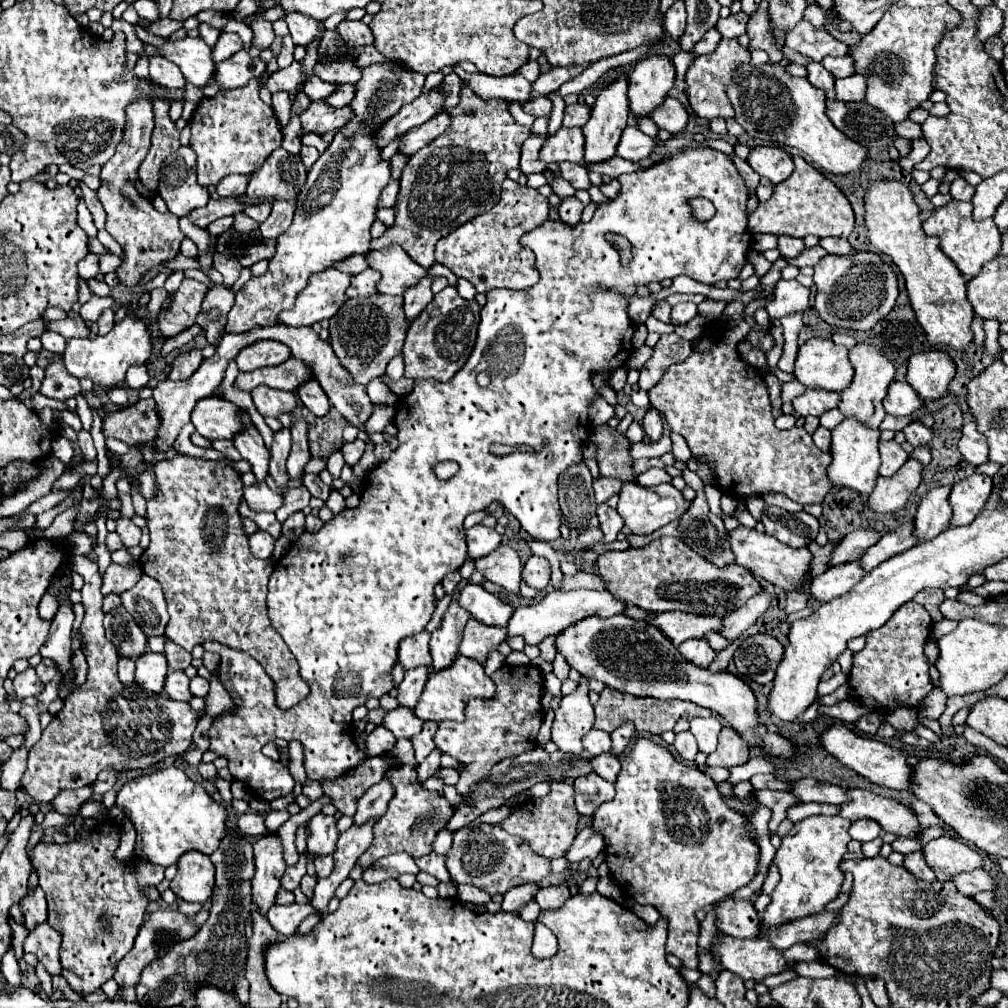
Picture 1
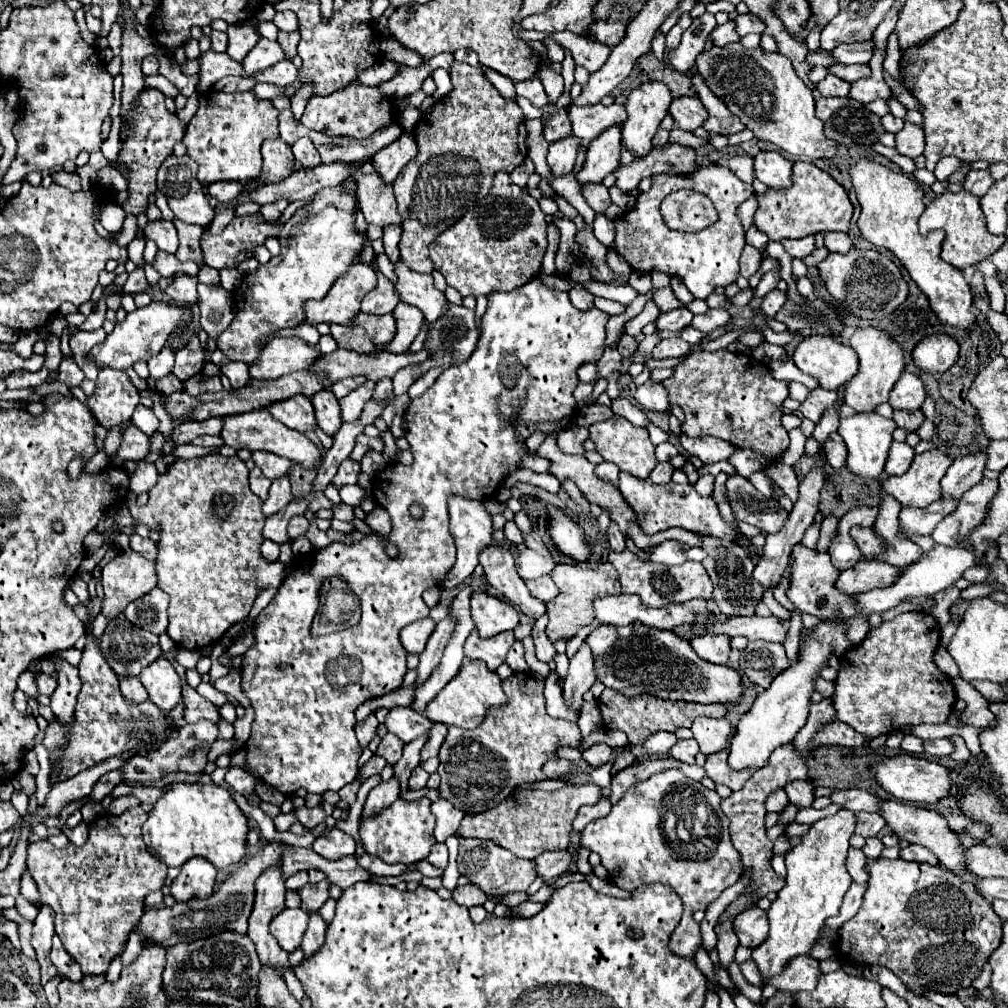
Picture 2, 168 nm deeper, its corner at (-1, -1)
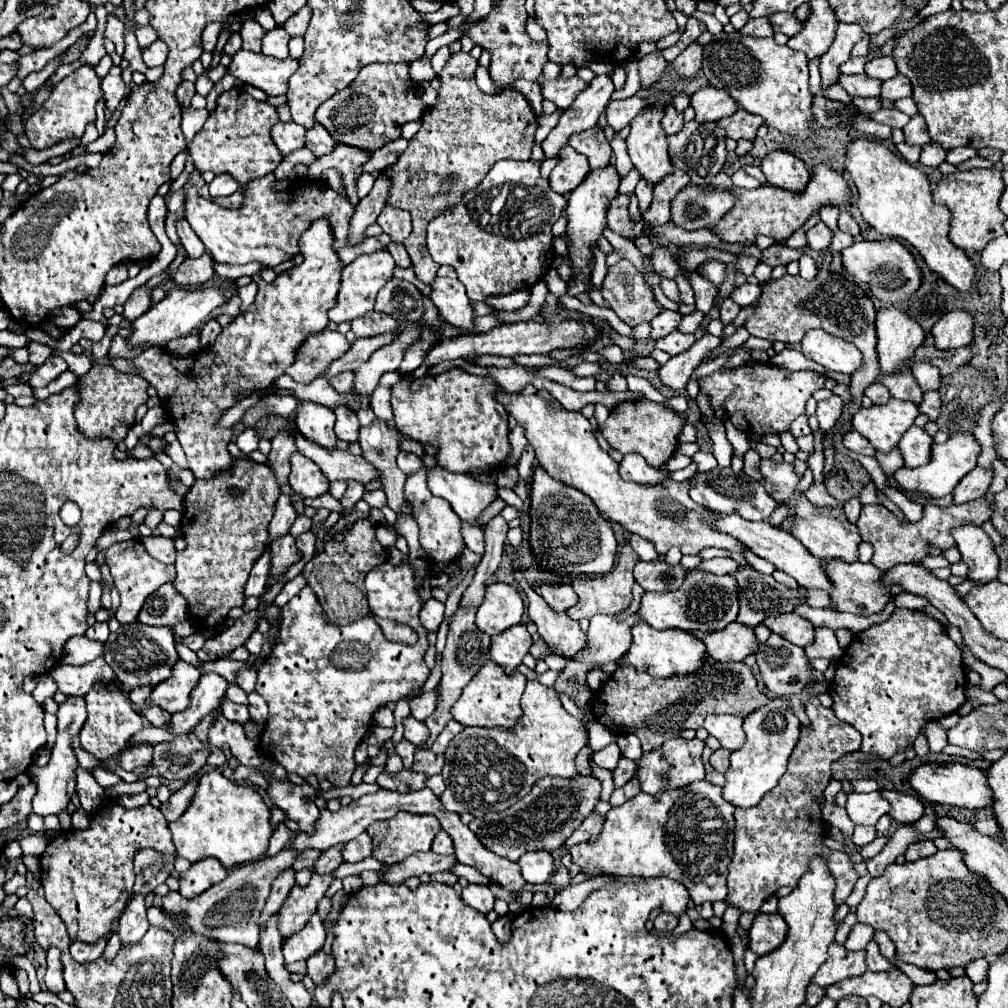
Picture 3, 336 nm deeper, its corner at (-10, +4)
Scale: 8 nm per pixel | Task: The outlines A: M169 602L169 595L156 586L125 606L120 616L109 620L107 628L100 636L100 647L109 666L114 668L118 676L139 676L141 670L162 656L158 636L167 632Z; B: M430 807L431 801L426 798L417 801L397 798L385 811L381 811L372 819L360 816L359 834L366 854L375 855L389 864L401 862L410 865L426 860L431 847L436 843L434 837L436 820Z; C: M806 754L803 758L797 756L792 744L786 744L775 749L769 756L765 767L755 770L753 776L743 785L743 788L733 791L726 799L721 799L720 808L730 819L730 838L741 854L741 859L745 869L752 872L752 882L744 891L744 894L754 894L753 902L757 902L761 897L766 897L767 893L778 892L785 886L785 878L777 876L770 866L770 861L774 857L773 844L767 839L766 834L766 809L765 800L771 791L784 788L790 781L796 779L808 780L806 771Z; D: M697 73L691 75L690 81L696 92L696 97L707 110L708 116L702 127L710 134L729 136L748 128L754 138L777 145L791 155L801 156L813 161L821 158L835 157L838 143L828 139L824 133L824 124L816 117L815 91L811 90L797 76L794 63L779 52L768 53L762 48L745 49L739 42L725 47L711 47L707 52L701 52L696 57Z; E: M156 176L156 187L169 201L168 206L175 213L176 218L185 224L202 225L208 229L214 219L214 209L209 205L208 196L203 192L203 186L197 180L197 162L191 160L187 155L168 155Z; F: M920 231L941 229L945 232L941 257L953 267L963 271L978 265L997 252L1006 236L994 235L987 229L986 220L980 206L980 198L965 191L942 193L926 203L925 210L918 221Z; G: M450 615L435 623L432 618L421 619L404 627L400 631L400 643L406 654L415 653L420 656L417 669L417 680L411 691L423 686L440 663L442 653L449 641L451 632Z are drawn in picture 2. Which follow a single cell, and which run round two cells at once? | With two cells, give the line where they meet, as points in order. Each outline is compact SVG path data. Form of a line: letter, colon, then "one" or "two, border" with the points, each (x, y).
A: two, border (122, 615), (134, 625), (158, 635)
B: one
C: one
D: two, border (697, 71), (716, 96), (746, 127)
E: one
F: one
G: two, border (436, 623), (428, 640), (420, 656)

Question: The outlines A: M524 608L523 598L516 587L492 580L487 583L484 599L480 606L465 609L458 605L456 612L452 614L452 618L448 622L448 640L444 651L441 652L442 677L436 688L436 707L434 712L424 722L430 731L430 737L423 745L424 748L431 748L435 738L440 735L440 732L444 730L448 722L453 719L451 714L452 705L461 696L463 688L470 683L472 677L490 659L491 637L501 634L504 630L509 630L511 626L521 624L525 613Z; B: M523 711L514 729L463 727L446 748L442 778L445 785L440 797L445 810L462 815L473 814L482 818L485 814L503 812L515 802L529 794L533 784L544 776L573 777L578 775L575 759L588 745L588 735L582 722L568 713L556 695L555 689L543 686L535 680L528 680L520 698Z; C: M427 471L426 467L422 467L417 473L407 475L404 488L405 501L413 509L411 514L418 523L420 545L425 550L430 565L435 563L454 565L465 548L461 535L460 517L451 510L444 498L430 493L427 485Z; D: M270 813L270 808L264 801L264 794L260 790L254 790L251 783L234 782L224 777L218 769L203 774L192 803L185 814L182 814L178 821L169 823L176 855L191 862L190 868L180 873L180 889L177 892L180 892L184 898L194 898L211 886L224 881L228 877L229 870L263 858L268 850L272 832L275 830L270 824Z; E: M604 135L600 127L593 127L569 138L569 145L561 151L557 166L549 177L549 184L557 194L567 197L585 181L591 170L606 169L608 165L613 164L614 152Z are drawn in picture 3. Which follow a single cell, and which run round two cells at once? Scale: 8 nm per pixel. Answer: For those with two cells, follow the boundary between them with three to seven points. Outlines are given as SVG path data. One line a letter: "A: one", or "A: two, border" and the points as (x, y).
A: two, border (477, 607), (474, 614), (475, 624), (483, 632), (491, 636)
B: one
C: one
D: two, border (191, 863), (210, 856), (216, 858), (228, 870)
E: two, border (568, 145), (586, 159), (590, 170)

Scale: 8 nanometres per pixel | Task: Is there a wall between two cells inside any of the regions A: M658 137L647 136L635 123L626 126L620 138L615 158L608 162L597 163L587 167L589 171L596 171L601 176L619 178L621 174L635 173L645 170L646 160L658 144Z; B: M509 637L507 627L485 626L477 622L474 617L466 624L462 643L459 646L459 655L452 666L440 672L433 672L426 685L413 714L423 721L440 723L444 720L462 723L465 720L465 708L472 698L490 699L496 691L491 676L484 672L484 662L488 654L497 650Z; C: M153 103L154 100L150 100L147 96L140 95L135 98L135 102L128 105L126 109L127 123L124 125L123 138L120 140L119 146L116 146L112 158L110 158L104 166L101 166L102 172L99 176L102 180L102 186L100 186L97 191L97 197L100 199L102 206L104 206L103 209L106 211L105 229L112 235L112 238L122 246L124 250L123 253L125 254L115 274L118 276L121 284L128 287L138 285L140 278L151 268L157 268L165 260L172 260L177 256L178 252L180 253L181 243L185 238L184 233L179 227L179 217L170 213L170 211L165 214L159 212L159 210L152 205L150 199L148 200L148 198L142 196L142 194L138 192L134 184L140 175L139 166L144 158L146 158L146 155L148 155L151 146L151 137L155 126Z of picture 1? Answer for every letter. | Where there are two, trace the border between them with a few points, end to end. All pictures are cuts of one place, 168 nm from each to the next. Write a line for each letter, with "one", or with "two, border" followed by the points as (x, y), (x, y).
A: two, border (616, 155), (630, 161), (643, 162)
B: two, border (459, 655), (471, 657), (482, 665)
C: one

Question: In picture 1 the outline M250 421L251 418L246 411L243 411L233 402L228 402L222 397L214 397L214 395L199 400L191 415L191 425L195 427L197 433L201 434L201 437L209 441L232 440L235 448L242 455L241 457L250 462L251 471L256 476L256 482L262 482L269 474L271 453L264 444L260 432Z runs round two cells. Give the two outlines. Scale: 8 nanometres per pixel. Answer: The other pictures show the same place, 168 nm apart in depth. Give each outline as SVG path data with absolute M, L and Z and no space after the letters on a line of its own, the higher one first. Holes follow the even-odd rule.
M208 396L202 398L196 403L196 407L192 410L191 425L195 427L195 431L201 434L201 437L209 440L234 440L234 437L240 432L244 432L245 425L240 415L242 409L233 402L228 402L222 397Z
M242 410L240 417L246 425L244 432L240 432L234 437L234 446L239 450L241 457L250 462L251 471L256 476L256 482L262 482L269 474L270 449L264 444L260 432L250 422L251 418L248 413Z

